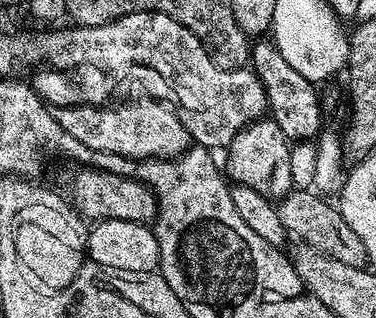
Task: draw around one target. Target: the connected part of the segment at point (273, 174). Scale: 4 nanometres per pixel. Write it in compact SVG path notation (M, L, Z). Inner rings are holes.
M263 118L249 124L243 132L238 132L236 138L228 146L230 157L225 167L231 181L252 186L267 198L281 198L295 187L294 164L290 161L290 146L292 140L285 136L284 130L273 120Z

